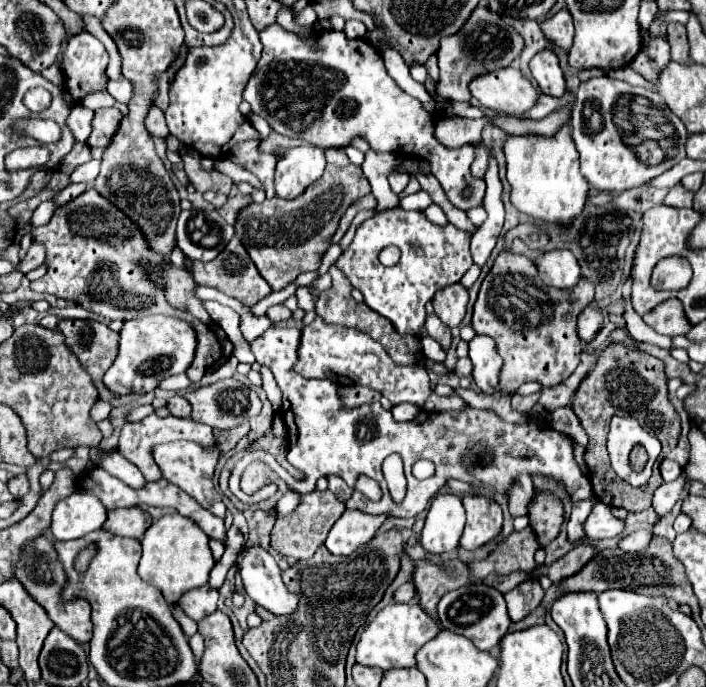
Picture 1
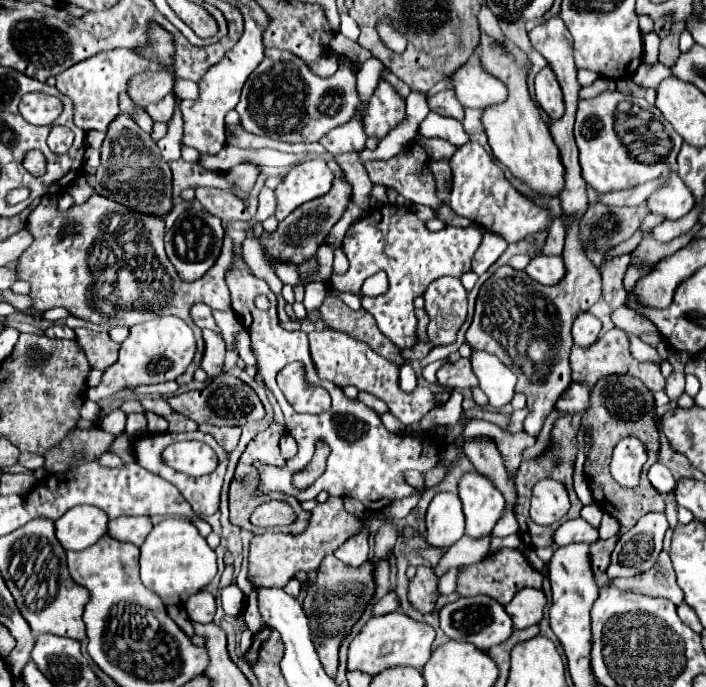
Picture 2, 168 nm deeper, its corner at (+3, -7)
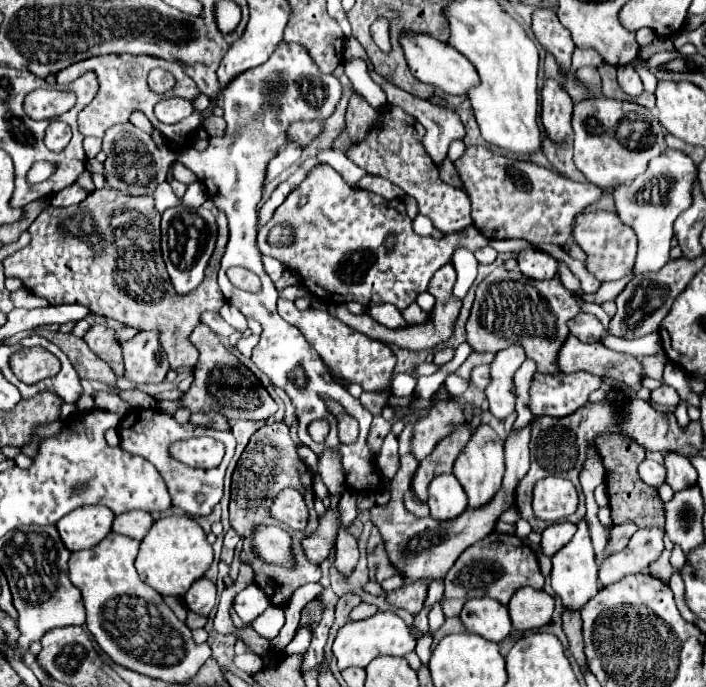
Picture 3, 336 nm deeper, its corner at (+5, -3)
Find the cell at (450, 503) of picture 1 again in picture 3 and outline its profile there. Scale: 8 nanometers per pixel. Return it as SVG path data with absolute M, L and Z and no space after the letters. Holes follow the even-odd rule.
M452 473L438 475L430 481L428 507L430 507L430 515L440 521L454 519L468 507L466 493Z

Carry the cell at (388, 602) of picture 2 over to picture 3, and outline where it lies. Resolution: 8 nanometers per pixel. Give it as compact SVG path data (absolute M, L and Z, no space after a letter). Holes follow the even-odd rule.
M360 603L358 607L354 607L354 609L350 611L350 619L352 619L352 621L368 619L368 617L372 617L376 611L378 611L378 609L376 609L374 605L368 605L368 603Z

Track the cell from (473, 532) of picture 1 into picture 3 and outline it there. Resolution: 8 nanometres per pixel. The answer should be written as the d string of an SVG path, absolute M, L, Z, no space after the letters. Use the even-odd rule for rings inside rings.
M480 423L474 429L470 441L462 447L462 451L454 463L454 475L462 483L466 495L468 495L470 507L482 507L500 489L502 477L504 477L504 441L494 433L494 429L490 425Z

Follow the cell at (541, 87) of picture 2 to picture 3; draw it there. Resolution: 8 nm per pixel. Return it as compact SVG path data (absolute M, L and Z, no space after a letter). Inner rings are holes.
M548 79L542 89L540 121L546 137L556 145L566 143L572 133L572 99L556 79Z

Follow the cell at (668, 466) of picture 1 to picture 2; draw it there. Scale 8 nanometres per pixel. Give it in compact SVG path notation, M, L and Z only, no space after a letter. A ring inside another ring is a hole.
M654 463L654 465L650 467L648 479L650 479L650 483L658 489L658 493L662 493L662 495L666 495L668 491L672 491L674 485L676 485L676 481L674 481L670 469L664 467L662 463Z

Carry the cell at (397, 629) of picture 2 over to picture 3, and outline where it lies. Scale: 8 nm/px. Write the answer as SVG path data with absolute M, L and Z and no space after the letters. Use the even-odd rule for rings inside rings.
M378 611L370 619L350 621L338 631L338 637L334 641L334 655L338 659L340 671L348 669L348 667L362 667L364 669L378 655L402 657L402 655L414 651L414 647L416 647L416 641L412 637L408 625L392 611Z

